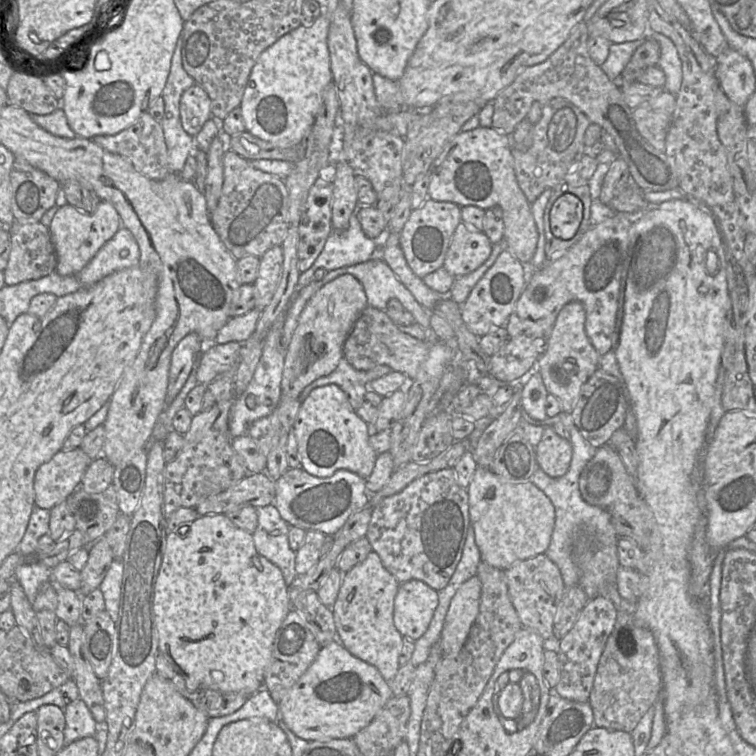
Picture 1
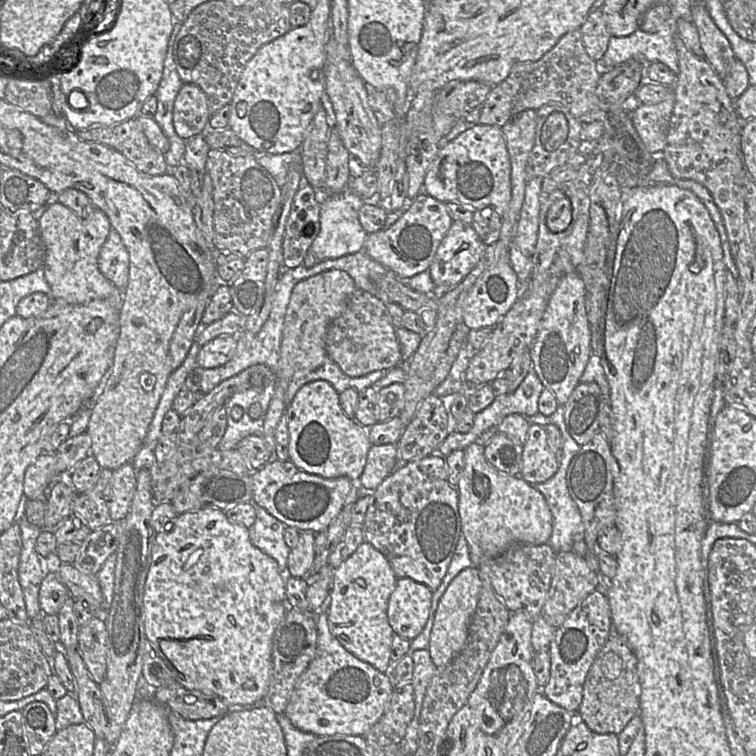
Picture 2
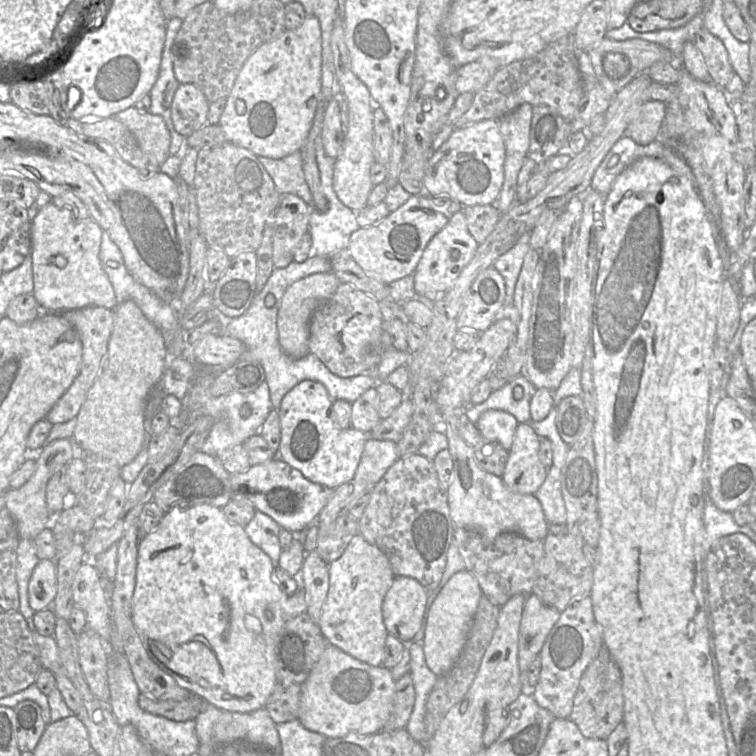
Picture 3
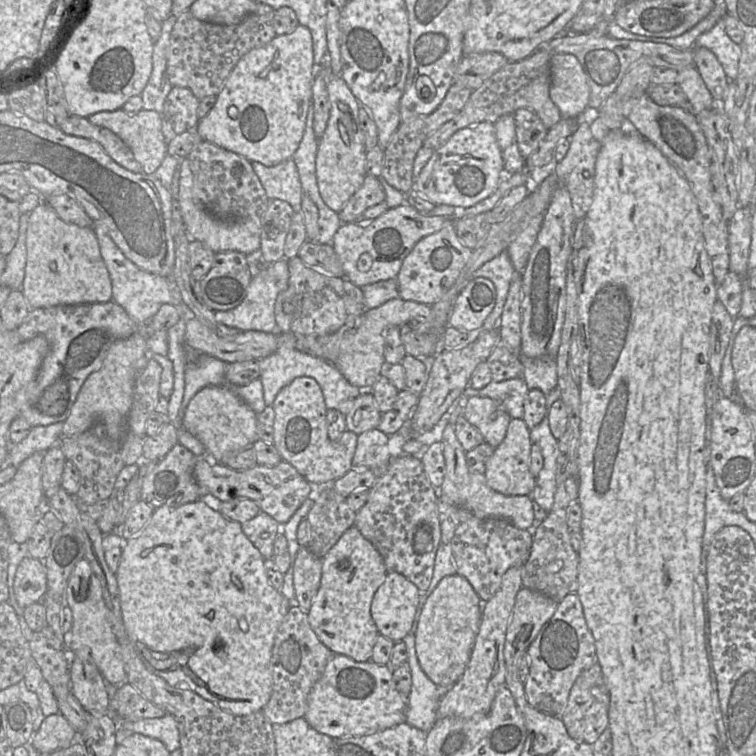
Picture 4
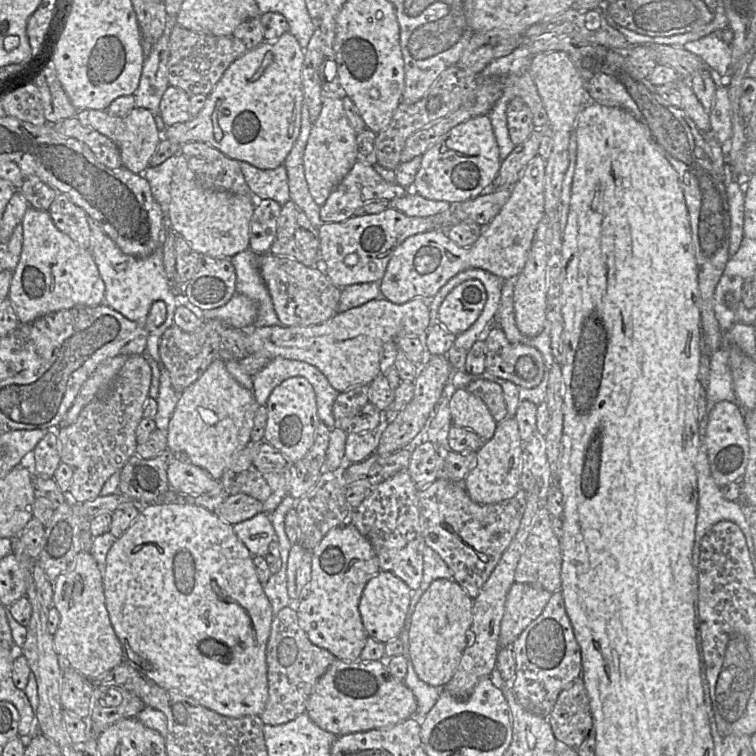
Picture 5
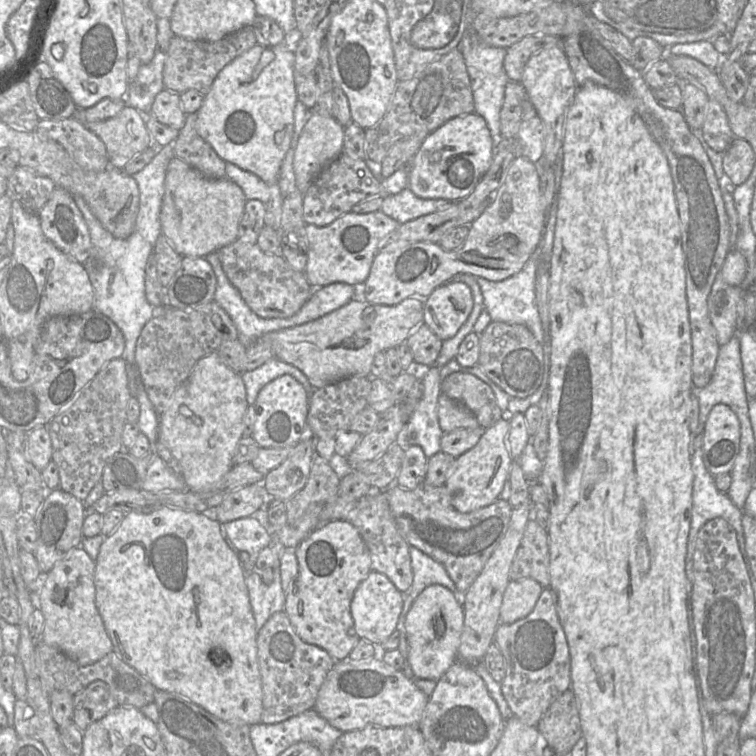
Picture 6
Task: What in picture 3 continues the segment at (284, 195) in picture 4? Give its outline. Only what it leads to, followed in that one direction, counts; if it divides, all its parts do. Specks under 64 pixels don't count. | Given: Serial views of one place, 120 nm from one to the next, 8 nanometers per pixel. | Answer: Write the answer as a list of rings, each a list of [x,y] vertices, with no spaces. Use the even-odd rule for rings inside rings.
[[[300,151],[281,159],[258,158],[271,176],[280,195],[294,194],[308,205],[312,205],[312,195],[304,177]]]

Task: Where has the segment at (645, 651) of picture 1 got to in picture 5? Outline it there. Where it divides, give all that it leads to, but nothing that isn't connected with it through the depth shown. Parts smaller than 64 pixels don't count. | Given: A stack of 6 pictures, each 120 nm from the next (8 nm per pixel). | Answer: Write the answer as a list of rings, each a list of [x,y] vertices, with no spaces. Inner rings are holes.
[[[581,677],[560,692],[547,720],[556,739],[574,749],[592,732],[590,701]]]

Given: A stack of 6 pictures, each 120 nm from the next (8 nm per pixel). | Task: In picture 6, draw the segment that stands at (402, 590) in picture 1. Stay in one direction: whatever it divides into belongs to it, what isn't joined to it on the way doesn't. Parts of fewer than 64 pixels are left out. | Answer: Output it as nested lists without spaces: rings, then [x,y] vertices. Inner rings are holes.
[[[371,571],[358,585],[351,602],[351,615],[359,638],[374,645],[382,645],[397,631],[403,602],[404,593],[399,591],[386,575],[377,571]]]

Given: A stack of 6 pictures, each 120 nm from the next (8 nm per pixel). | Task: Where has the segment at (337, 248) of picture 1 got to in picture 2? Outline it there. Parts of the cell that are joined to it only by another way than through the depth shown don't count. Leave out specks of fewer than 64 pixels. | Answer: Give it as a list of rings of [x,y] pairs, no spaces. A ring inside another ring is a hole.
[[[330,194],[321,203],[320,231],[313,241],[309,252],[312,252],[317,261],[337,259],[349,254],[355,254],[363,250],[363,245],[368,233],[359,222],[358,212],[354,204],[343,194]]]

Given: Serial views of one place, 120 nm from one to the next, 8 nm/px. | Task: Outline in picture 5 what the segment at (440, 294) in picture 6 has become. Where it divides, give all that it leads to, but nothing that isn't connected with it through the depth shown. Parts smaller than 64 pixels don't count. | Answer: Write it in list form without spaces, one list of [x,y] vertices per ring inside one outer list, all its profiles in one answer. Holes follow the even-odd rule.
[[[466,280],[453,288],[439,306],[439,324],[457,336],[478,319],[486,301],[487,293],[482,282]]]

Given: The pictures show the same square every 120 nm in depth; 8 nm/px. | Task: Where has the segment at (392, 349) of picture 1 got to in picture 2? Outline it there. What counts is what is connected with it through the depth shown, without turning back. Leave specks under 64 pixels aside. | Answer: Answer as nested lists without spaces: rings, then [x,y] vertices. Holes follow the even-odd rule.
[[[359,288],[353,292],[341,315],[328,325],[324,341],[327,355],[349,377],[362,377],[402,365],[400,344],[387,305]]]

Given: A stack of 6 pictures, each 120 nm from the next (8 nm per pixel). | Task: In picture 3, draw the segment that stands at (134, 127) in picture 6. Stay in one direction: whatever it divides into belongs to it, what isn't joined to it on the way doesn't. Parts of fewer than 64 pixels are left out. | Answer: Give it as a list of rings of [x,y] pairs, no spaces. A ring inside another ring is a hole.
[[[132,106],[110,118],[120,121],[132,132],[153,165],[160,167],[165,162],[169,156],[171,137],[161,116]]]

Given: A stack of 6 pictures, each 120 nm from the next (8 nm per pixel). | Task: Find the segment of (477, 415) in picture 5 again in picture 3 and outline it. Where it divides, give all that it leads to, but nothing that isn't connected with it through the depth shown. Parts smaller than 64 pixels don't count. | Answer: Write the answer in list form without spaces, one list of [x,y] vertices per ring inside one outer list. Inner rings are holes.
[[[490,409],[480,415],[476,426],[484,439],[498,442],[506,450],[509,450],[518,424],[517,419],[510,413]]]

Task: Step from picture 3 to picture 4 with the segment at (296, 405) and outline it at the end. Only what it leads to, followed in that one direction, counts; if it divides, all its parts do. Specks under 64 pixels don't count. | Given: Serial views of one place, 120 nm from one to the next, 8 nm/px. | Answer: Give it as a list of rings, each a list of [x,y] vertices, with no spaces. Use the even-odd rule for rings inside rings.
[[[311,377],[295,378],[283,387],[277,394],[272,406],[275,413],[273,424],[273,445],[276,447],[283,461],[292,465],[297,472],[314,487],[331,485],[336,479],[344,476],[352,469],[352,459],[357,445],[357,436],[348,430],[340,438],[331,441],[327,433],[327,407],[319,384]]]

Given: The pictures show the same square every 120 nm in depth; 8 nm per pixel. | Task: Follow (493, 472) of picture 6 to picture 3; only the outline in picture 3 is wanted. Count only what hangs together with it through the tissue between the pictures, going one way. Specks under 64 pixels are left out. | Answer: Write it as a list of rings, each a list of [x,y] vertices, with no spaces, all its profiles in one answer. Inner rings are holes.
[[[527,422],[519,423],[501,479],[514,492],[535,494],[548,468],[539,458],[539,436]]]

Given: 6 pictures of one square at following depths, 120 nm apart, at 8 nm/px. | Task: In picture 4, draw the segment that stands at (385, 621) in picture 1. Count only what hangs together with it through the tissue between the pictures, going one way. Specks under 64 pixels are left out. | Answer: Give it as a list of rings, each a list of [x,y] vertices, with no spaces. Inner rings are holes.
[[[354,525],[347,529],[337,543],[322,559],[322,577],[319,590],[307,612],[311,628],[319,640],[334,654],[341,654],[357,662],[371,660],[373,647],[379,631],[371,616],[371,603],[377,589],[382,585],[388,570],[376,547]]]

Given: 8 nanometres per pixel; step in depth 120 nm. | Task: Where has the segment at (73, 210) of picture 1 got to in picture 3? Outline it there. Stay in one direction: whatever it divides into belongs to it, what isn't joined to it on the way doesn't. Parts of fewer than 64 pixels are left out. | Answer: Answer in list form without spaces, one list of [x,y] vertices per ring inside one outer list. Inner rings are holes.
[[[45,204],[31,221],[33,296],[45,312],[88,306],[116,309],[118,300],[100,260],[103,229],[92,218],[73,219],[67,209]]]

